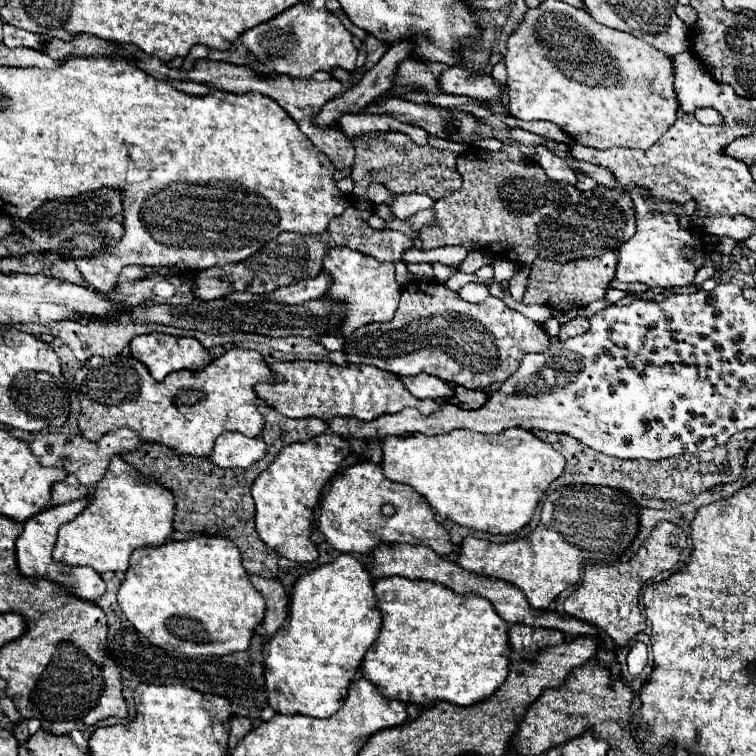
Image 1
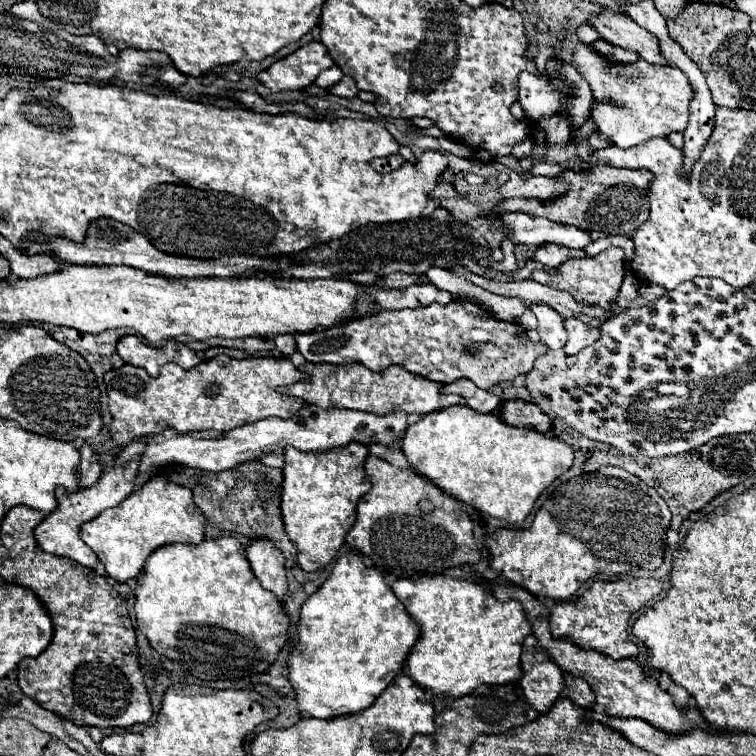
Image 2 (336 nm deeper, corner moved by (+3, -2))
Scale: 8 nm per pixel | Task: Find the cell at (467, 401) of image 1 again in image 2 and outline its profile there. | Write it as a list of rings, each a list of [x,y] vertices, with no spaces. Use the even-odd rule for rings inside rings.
[[[505,401],[505,409],[501,407],[501,419],[515,427],[527,427],[539,433],[549,433],[553,421],[547,413],[537,409],[535,403],[529,401]]]

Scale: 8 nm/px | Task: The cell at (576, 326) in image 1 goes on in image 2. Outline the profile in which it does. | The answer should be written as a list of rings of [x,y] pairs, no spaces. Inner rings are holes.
[[[575,317],[565,319],[565,329],[569,335],[569,341],[565,345],[567,355],[577,355],[583,347],[593,345],[593,341],[597,341],[597,337],[599,337],[599,327],[587,325]]]

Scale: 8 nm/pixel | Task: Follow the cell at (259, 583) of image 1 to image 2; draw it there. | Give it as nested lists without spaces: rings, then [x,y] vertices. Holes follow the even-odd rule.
[[[253,539],[247,547],[247,559],[253,567],[255,577],[259,583],[283,599],[287,591],[287,577],[285,577],[285,559],[283,553],[265,539]]]

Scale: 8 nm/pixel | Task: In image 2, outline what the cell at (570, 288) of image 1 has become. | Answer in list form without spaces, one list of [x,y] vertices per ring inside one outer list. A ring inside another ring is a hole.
[[[609,247],[607,251],[599,253],[597,257],[567,259],[565,263],[561,263],[557,267],[557,273],[553,273],[553,275],[549,275],[545,271],[535,271],[533,279],[539,281],[539,283],[543,283],[543,285],[549,285],[553,289],[571,293],[579,303],[599,305],[605,311],[611,311],[611,303],[615,301],[615,297],[619,293],[619,287],[623,283],[623,275],[625,275],[623,261],[625,261],[625,251],[617,249],[617,247]]]

